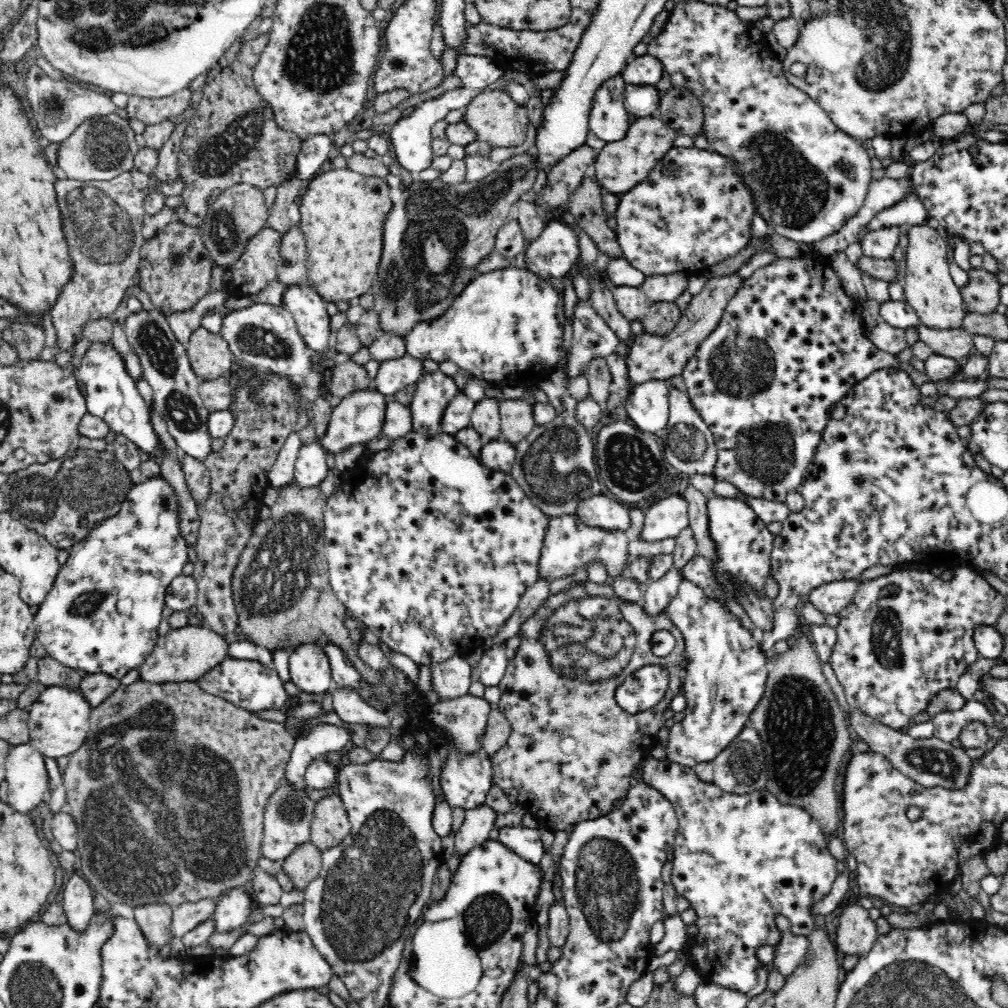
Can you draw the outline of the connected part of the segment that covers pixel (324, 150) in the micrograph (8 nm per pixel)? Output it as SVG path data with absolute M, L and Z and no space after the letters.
M318 133L302 141L297 154L295 177L300 180L313 179L320 166L328 160L332 150L332 137Z

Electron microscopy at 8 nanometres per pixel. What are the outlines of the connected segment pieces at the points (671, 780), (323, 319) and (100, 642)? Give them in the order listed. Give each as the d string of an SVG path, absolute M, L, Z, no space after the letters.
M646 756L641 763L642 780L648 786L655 788L658 792L666 797L674 807L679 826L676 832L675 842L673 844L670 861L672 863L671 881L677 894L686 898L690 902L691 908L696 911L698 920L698 934L690 937L688 942L688 952L684 953L687 960L695 966L704 982L716 983L724 987L730 987L736 991L748 995L748 999L760 994L767 988L767 980L769 971L756 957L756 951L761 946L778 946L782 940L782 932L776 927L775 920L777 916L784 916L790 921L790 932L794 935L808 937L816 927L814 925L813 916L811 915L811 907L824 899L832 889L838 873L836 870L836 859L830 855L827 847L827 840L822 832L821 826L817 820L808 814L803 808L792 806L790 804L780 804L780 801L769 790L761 789L758 791L744 793L724 792L717 784L707 783L698 778L697 772L688 766L676 764L668 759L656 759Z
M310 283L286 286L281 306L292 313L298 332L313 351L327 353L330 350L331 316L324 299L312 289Z
M162 475L147 478L144 482L133 485L121 504L121 509L114 516L103 520L96 528L92 528L88 538L84 538L84 540L71 546L68 550L69 557L66 563L61 567L50 592L46 595L44 602L38 605L39 609L35 614L36 636L48 655L56 659L60 664L64 664L64 666L82 674L106 674L121 679L131 670L140 668L156 646L157 638L159 637L157 630L159 624L163 622L162 610L164 610L165 594L168 586L170 586L172 579L182 575L182 568L188 562L189 546L181 534L179 506L180 503L178 503L178 497L176 497L174 489L168 485L168 481L162 479Z

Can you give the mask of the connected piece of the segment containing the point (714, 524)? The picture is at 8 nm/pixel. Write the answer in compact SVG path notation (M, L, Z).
M713 495L708 498L707 513L710 535L718 551L718 560L711 564L717 581L733 594L736 601L735 594L742 585L752 587L752 591L756 591L758 595L766 595L764 581L771 572L775 535L759 520L754 509L738 497L731 499Z

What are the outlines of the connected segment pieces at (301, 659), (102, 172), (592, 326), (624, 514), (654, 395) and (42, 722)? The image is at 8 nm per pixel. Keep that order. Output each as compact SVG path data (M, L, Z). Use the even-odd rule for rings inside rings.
M306 643L289 654L291 681L310 694L326 693L333 688L333 672L326 651L318 643Z
M117 113L89 118L60 143L57 150L57 172L68 179L84 181L109 181L119 174L131 171L133 158L141 147L134 139L129 119Z
M578 299L572 317L571 354L566 365L567 376L577 377L585 374L592 357L606 358L622 341L591 303Z
M598 493L582 500L575 513L587 526L606 531L628 532L631 526L629 509L626 504Z
M662 379L647 380L632 389L625 409L637 429L655 435L667 426L668 393L670 390Z
M63 686L42 687L28 711L29 742L45 757L68 757L86 742L92 707L79 690Z

